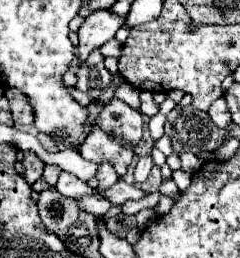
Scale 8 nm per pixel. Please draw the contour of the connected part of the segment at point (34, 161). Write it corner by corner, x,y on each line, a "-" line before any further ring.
25,151
25,155
23,155
23,167
25,167
23,177
27,181
37,181
43,175
43,165
45,163
33,151

